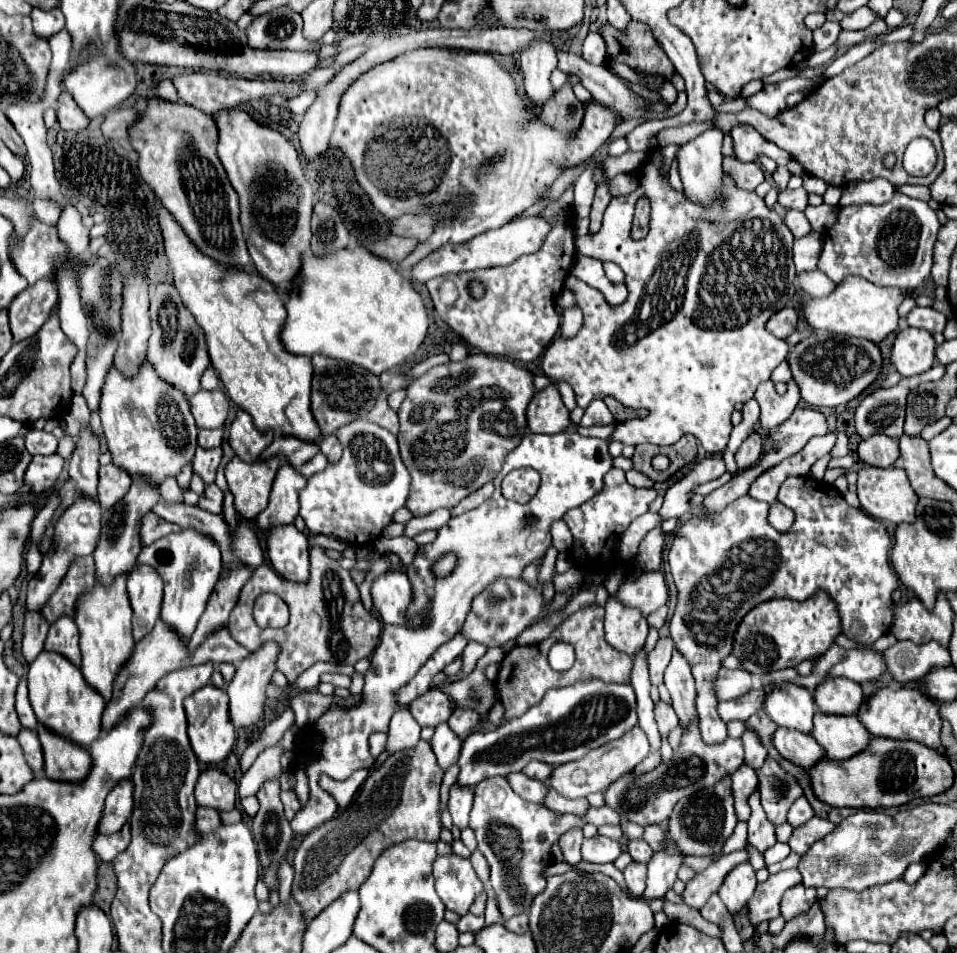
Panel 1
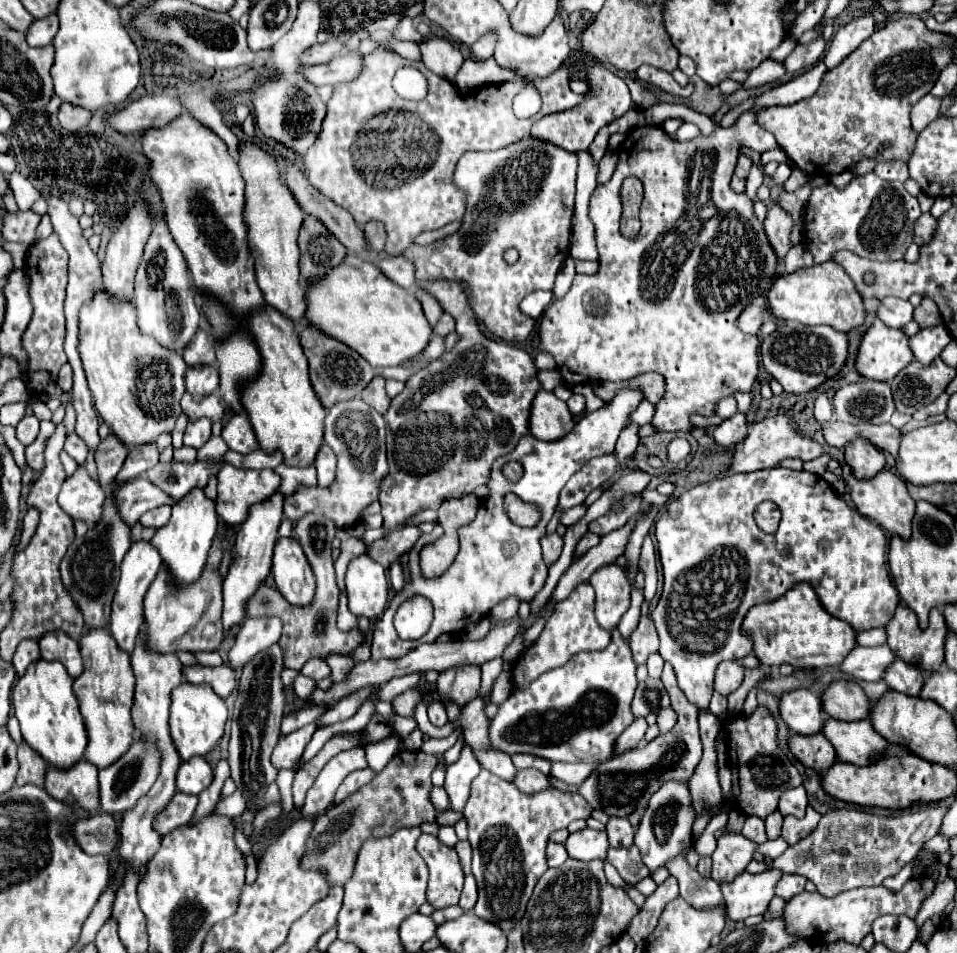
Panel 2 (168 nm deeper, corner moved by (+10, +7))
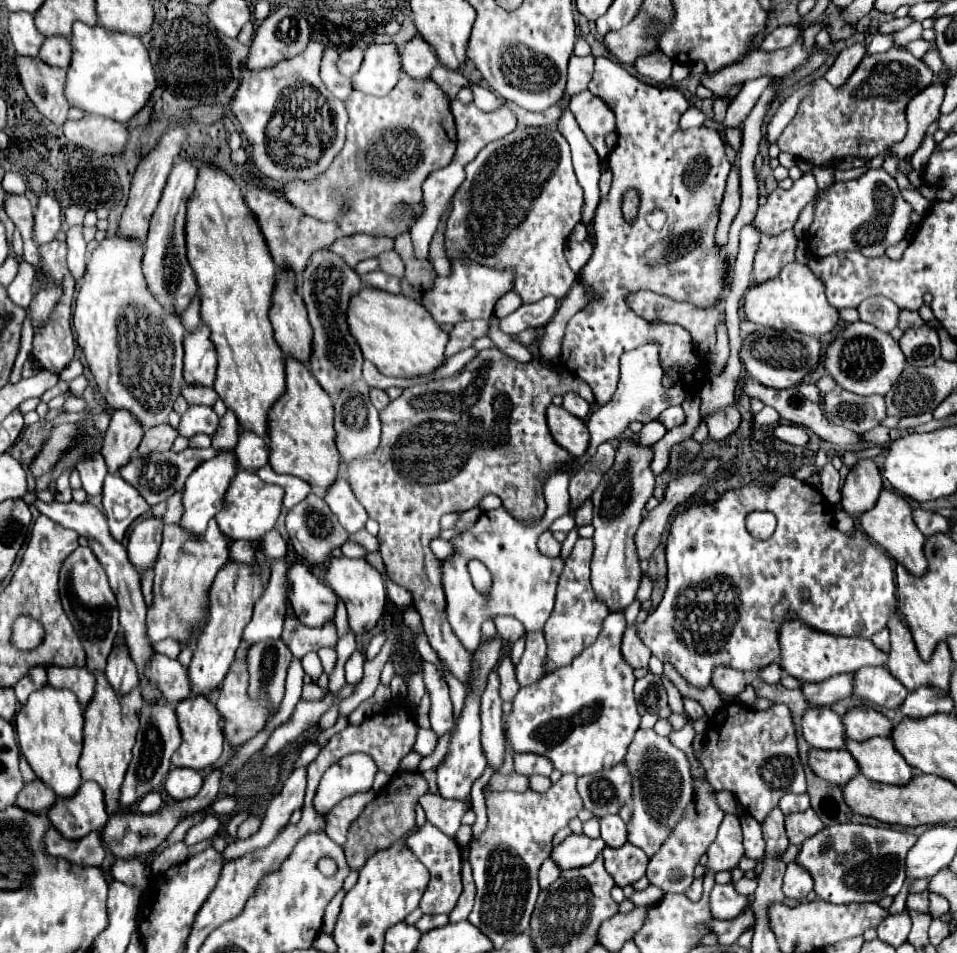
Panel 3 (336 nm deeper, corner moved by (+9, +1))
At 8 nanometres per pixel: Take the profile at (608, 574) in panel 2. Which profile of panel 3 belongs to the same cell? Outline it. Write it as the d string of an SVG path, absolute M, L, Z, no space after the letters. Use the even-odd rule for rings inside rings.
M626 438L618 446L616 462L604 474L598 490L594 490L594 556L592 556L592 588L610 612L622 612L628 608L638 590L640 582L640 566L638 556L634 554L634 530L638 530L642 522L642 510L648 498L654 492L654 474L648 468L652 460L652 450L640 448L638 442Z

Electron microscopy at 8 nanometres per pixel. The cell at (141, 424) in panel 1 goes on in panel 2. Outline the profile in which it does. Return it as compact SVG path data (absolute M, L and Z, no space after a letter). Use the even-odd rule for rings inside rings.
M105 290L95 292L95 296L79 312L79 356L93 394L95 410L99 412L101 420L109 424L111 432L129 448L153 442L161 432L173 430L175 418L181 414L179 400L185 392L187 364L177 352L161 348L153 336L145 336L139 330L137 310L131 300L113 300L113 296L109 296Z

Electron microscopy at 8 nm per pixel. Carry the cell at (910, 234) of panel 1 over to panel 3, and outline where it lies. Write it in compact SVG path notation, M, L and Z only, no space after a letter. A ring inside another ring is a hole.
M868 170L860 178L834 182L820 192L806 242L814 256L858 250L866 258L878 258L886 254L886 248L906 238L912 226L912 214L914 208L902 198L894 178L886 170Z

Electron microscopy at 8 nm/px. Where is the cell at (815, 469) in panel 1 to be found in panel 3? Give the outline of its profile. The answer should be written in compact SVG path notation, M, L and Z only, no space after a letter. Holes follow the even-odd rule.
M750 378L744 380L744 394L748 394L750 398L758 398L762 400L766 406L772 406L776 408L776 412L782 416L782 420L786 422L792 422L792 424L798 424L798 426L804 426L804 428L810 428L814 430L822 440L826 442L832 442L834 446L840 446L840 448L848 448L848 446L860 446L864 444L864 438L852 430L846 430L844 426L836 426L832 424L824 414L822 414L822 408L818 404L812 404L808 398L804 398L796 388L794 390L774 390L774 388L766 388Z

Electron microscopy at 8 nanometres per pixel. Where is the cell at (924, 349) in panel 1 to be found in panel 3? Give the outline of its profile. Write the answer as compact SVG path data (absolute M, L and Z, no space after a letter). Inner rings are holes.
M854 322L846 326L844 332L832 342L822 362L828 368L830 376L838 382L838 386L860 396L884 396L902 374L906 358L900 350L900 344L890 334L880 332L866 322Z

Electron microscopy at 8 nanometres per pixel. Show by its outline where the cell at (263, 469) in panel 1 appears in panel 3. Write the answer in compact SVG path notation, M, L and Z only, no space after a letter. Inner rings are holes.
M238 470L238 474L232 478L226 496L224 496L224 508L216 514L216 522L220 530L232 538L232 540L256 540L262 538L266 532L270 532L276 524L276 518L282 510L282 498L284 490L274 484L264 484L254 472L250 470Z

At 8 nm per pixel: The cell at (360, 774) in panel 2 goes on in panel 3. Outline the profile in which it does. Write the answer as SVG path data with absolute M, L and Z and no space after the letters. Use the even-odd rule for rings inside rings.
M374 790L360 792L360 794L354 794L354 796L346 796L342 802L336 804L336 808L332 808L326 814L326 834L336 844L344 846L348 826L358 818L358 814L364 810L364 806L368 802L372 802L374 798L376 798L376 792Z

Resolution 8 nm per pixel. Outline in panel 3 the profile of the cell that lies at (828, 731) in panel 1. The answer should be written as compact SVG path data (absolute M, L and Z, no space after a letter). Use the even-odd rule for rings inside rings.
M878 736L864 742L846 738L846 750L860 766L860 774L874 782L884 784L906 784L914 774L918 774L908 762L894 750L890 738Z

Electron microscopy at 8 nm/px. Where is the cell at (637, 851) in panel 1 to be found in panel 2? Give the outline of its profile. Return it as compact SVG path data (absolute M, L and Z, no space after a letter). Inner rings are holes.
M609 818L607 826L605 826L605 832L607 832L607 838L609 838L609 844L613 848L629 848L633 844L633 826L629 824L627 818Z

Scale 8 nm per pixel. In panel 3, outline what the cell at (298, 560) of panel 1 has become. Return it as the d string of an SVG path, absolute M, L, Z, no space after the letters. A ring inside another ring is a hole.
M290 562L286 570L288 602L306 626L322 626L334 616L336 594L314 574L314 570L300 562Z

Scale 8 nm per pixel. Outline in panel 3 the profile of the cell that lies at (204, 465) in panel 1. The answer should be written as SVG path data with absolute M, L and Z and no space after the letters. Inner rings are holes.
M188 406L186 414L180 420L178 434L184 438L192 438L196 434L208 434L212 436L218 428L218 416L208 406Z

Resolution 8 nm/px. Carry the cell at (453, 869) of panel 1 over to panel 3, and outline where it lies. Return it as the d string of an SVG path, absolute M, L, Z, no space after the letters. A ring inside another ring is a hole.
M426 822L422 828L418 828L414 834L406 838L406 844L410 850L416 854L416 858L428 868L430 872L430 884L420 900L420 910L424 914L450 914L458 902L458 896L462 892L462 880L460 880L460 866L462 866L462 856L460 856L460 846L456 840L444 836L438 828L434 828L430 822Z

